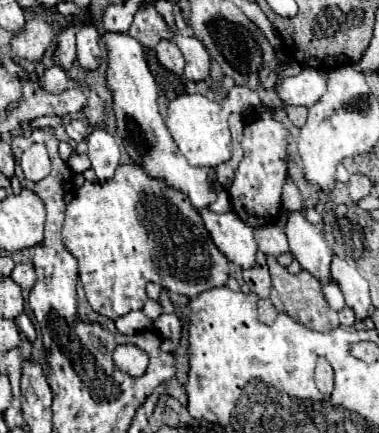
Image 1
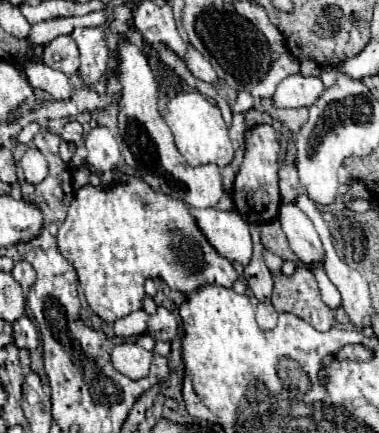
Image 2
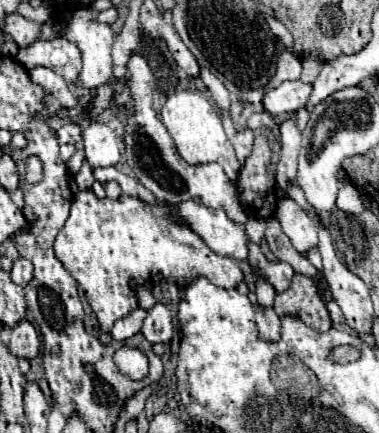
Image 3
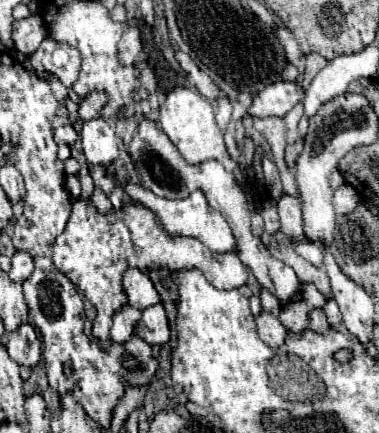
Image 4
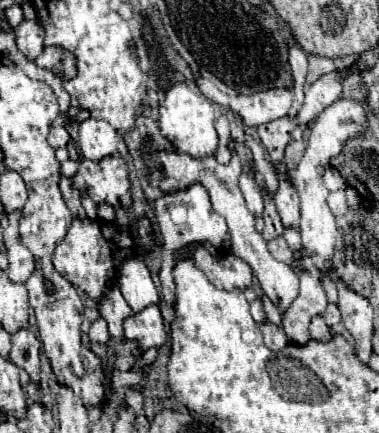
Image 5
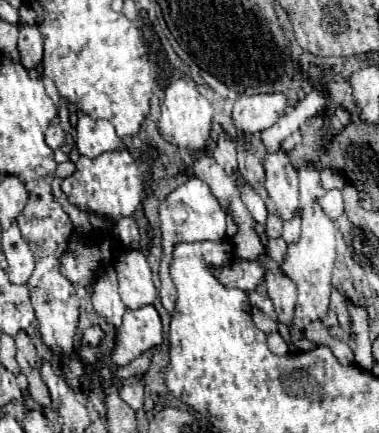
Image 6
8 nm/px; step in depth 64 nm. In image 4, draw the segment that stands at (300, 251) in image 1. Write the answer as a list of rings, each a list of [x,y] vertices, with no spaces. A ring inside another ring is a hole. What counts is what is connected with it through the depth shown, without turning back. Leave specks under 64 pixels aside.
[[[282,194],[278,200],[278,214],[280,214],[280,230],[296,240],[306,240],[302,230],[302,212],[300,200],[290,194]]]

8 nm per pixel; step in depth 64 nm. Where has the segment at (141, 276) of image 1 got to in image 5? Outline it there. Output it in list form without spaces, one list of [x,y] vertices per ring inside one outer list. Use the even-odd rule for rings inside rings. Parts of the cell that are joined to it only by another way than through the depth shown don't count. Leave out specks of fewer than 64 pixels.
[[[74,218],[66,238],[56,246],[52,262],[54,262],[54,268],[66,280],[70,280],[74,286],[84,290],[92,300],[100,300],[110,278],[116,276],[118,266],[124,262],[124,258],[132,256],[132,244],[136,248],[144,248],[144,250],[152,248],[150,222],[146,218],[142,218],[138,222],[138,230],[136,230],[134,236],[122,234],[122,230],[114,224],[106,224],[106,222],[100,222],[100,220],[88,220],[88,218],[86,220]],[[192,244],[194,246],[194,260],[196,266],[200,270],[204,270],[204,274],[212,280],[212,284],[216,288],[224,288],[224,290],[234,290],[234,288],[248,288],[252,284],[252,268],[240,260],[234,254],[224,254],[220,258],[210,256],[208,252],[204,252],[204,248],[200,248],[200,244]],[[98,318],[96,322],[92,322],[92,326],[88,330],[88,338],[90,338],[90,342],[98,342],[98,344],[106,344],[110,340],[108,326],[106,326],[104,318]]]

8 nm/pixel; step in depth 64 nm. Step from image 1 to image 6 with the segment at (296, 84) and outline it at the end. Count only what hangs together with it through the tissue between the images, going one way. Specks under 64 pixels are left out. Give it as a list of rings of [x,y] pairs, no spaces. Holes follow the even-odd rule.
[[[256,94],[256,96],[240,96],[232,110],[232,120],[238,132],[244,136],[252,136],[254,132],[268,130],[276,120],[286,112],[286,98],[282,94]]]

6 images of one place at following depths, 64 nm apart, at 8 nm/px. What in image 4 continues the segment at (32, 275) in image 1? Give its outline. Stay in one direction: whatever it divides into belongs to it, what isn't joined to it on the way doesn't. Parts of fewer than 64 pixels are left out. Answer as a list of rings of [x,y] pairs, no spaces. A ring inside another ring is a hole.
[[[16,250],[12,256],[12,268],[10,268],[10,278],[14,282],[24,282],[34,270],[34,260],[28,252]]]

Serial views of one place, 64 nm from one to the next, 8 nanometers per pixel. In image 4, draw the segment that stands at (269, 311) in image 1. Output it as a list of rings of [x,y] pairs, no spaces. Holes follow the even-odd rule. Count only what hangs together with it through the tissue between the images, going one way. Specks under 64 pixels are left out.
[[[262,312],[256,318],[256,324],[258,324],[258,334],[260,334],[264,344],[268,344],[270,348],[280,348],[284,344],[286,332],[284,332],[284,326],[280,324],[280,320],[276,316]]]

